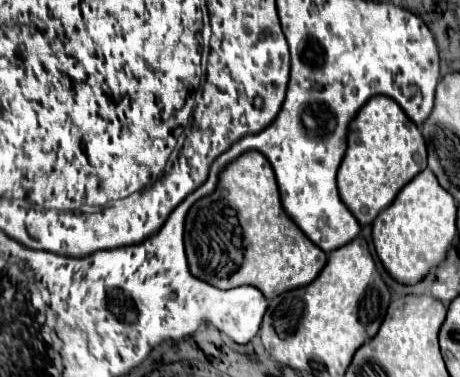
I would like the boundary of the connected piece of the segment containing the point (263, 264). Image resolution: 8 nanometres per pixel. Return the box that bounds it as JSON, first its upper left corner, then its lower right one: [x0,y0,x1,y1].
[184,151,326,299]

